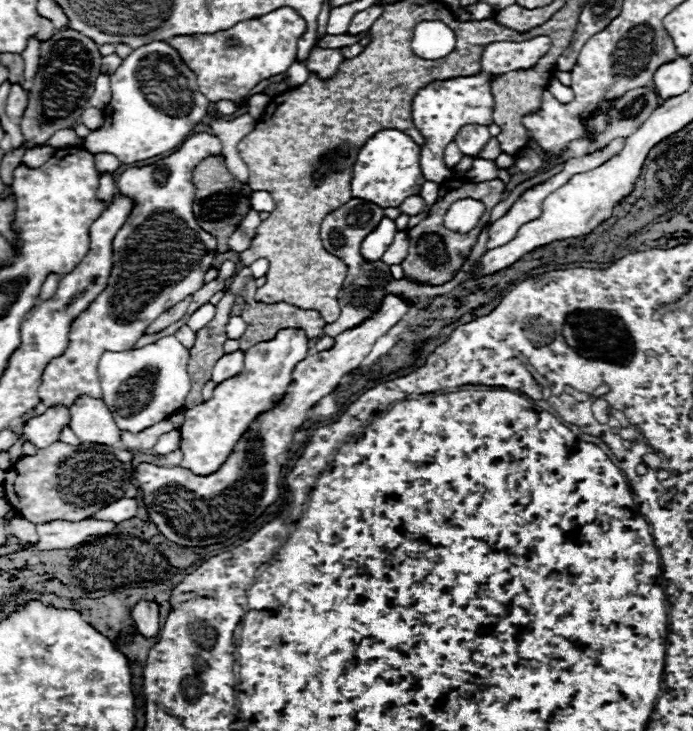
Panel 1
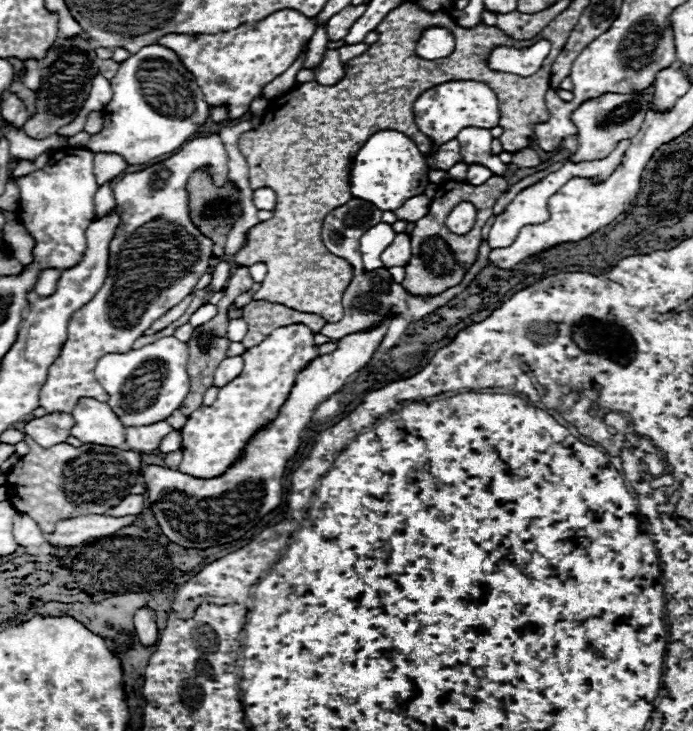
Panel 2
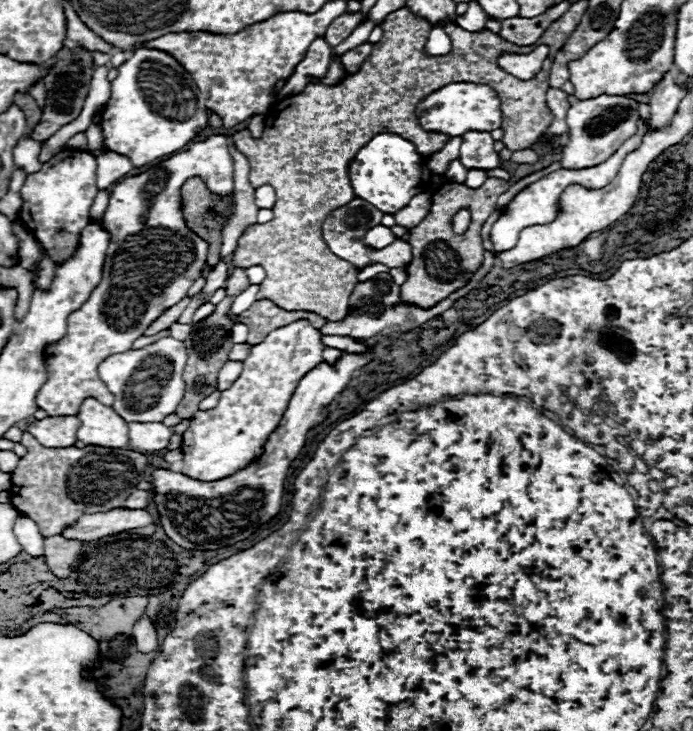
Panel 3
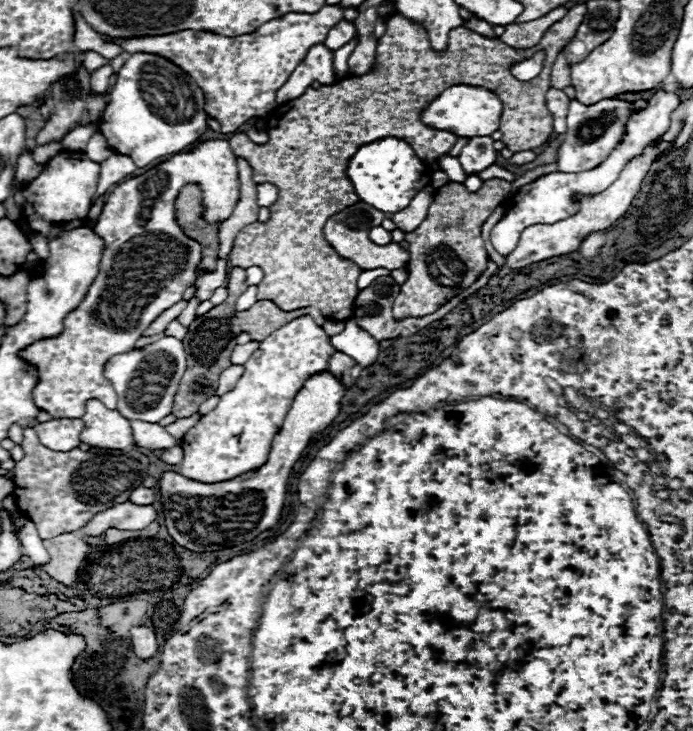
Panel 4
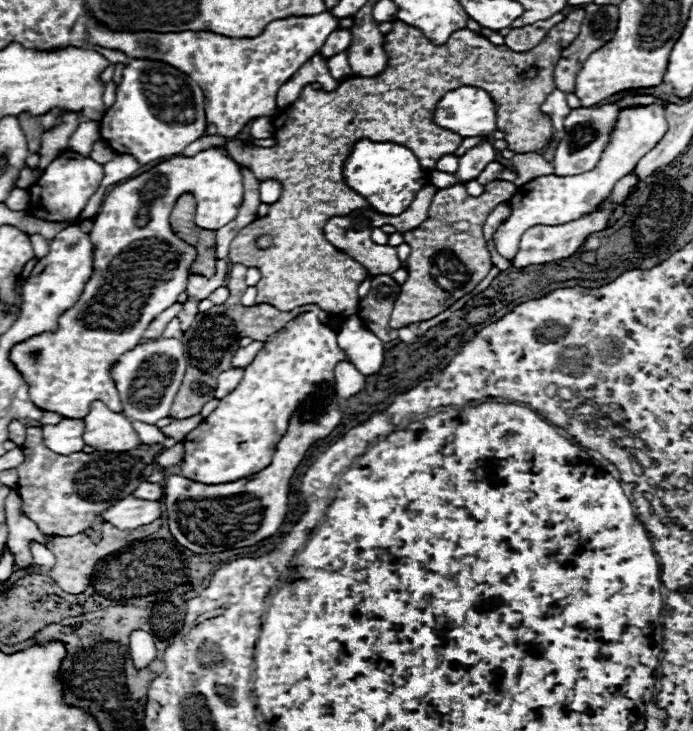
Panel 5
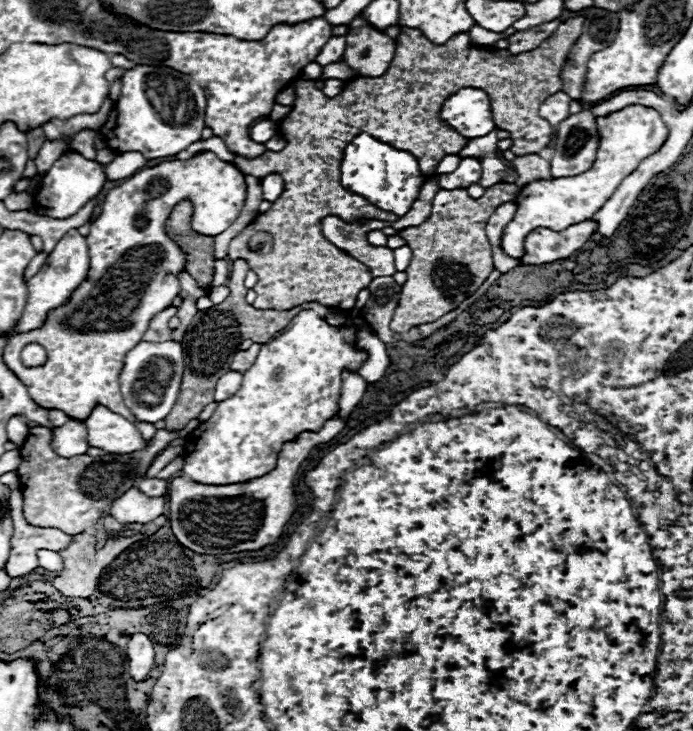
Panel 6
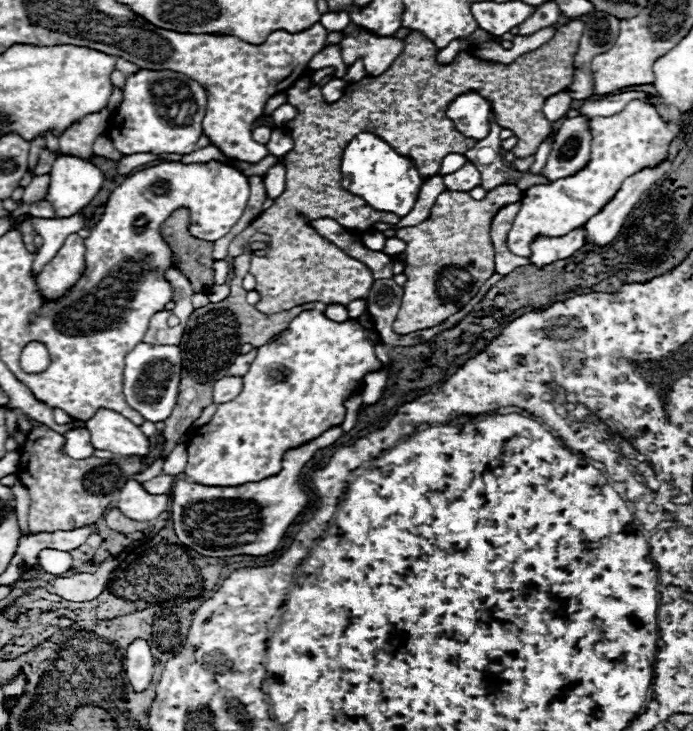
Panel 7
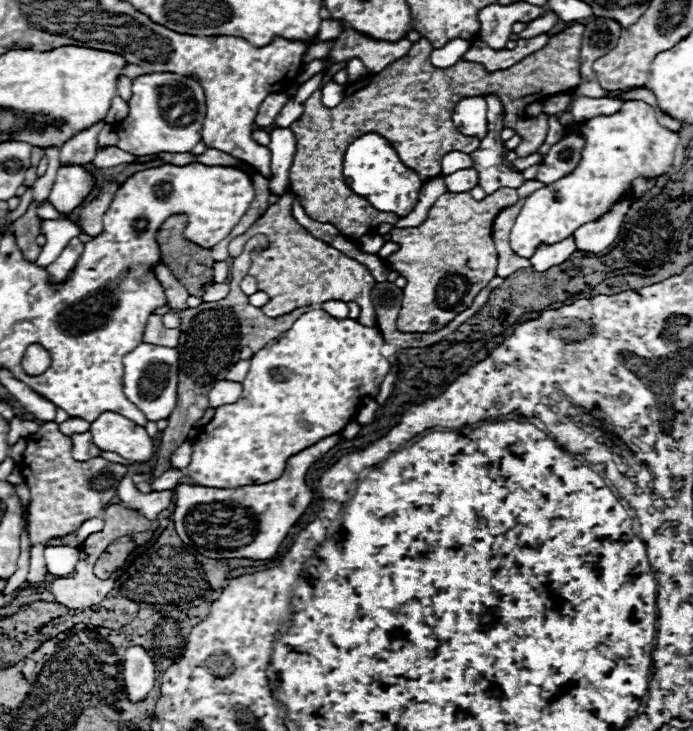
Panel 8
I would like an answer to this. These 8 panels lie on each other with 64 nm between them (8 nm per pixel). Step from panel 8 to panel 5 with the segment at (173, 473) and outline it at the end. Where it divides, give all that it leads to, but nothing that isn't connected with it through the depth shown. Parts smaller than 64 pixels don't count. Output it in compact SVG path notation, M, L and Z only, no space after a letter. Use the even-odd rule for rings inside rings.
M142 482L136 490L134 496L140 500L160 500L164 496L164 488L162 484L150 484L150 482Z

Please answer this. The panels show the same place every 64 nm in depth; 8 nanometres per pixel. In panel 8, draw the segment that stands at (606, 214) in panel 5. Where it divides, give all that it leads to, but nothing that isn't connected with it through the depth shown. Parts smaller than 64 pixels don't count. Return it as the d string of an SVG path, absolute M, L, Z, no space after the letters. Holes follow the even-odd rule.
M568 236L556 244L540 244L536 248L534 256L530 258L530 262L536 272L544 272L544 270L568 260L572 252L576 252L576 240L574 240L574 236Z

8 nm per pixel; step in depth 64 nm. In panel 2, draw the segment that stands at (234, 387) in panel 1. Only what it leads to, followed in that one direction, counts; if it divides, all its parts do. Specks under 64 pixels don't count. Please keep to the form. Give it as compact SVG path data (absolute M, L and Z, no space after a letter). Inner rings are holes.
M304 324L278 328L270 338L246 350L242 374L218 390L214 404L194 410L188 416L186 426L180 430L180 450L184 452L180 470L198 478L220 476L240 456L248 438L276 416L294 386L296 374L316 356L318 348L314 346L314 334Z

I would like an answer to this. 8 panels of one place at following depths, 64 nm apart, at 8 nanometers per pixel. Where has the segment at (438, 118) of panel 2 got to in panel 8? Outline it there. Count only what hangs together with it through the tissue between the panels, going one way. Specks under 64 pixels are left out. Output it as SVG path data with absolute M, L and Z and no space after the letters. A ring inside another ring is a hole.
M482 96L462 98L452 110L452 122L464 136L472 136L472 138L482 140L488 134L486 110L488 110L488 106Z

